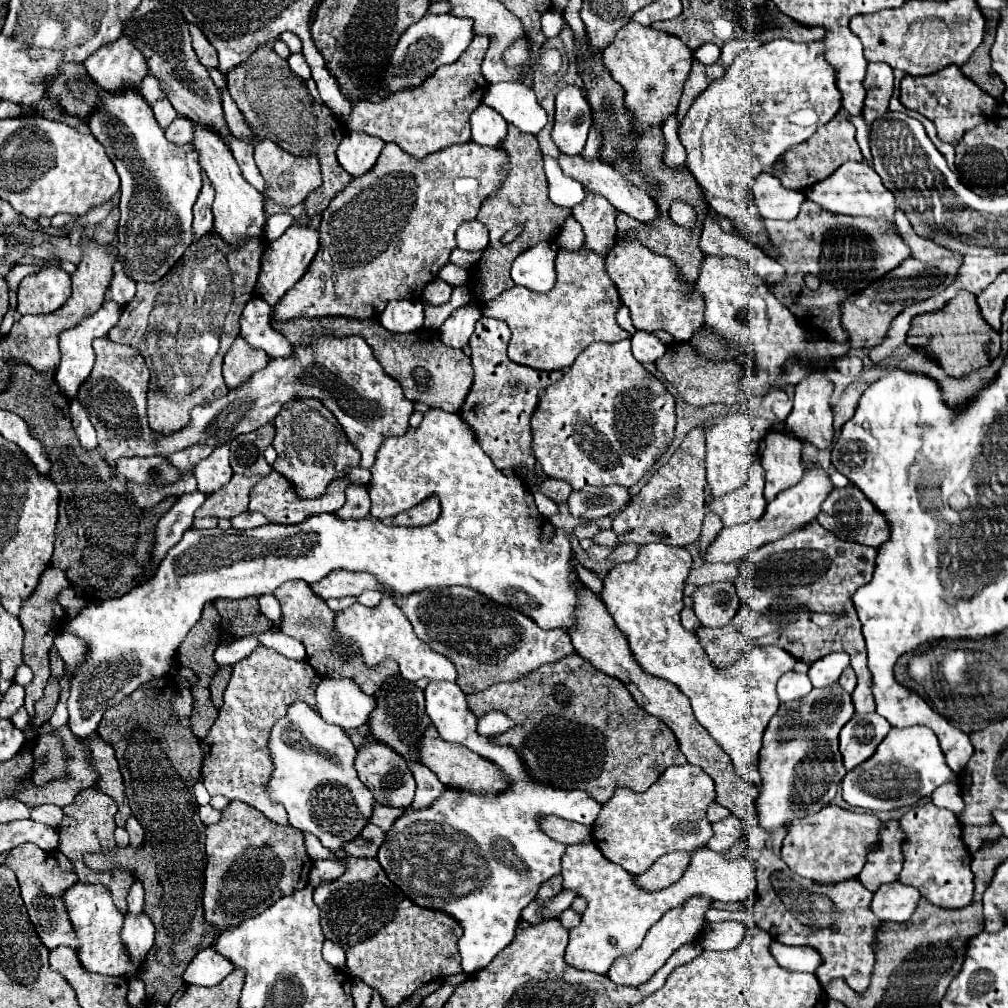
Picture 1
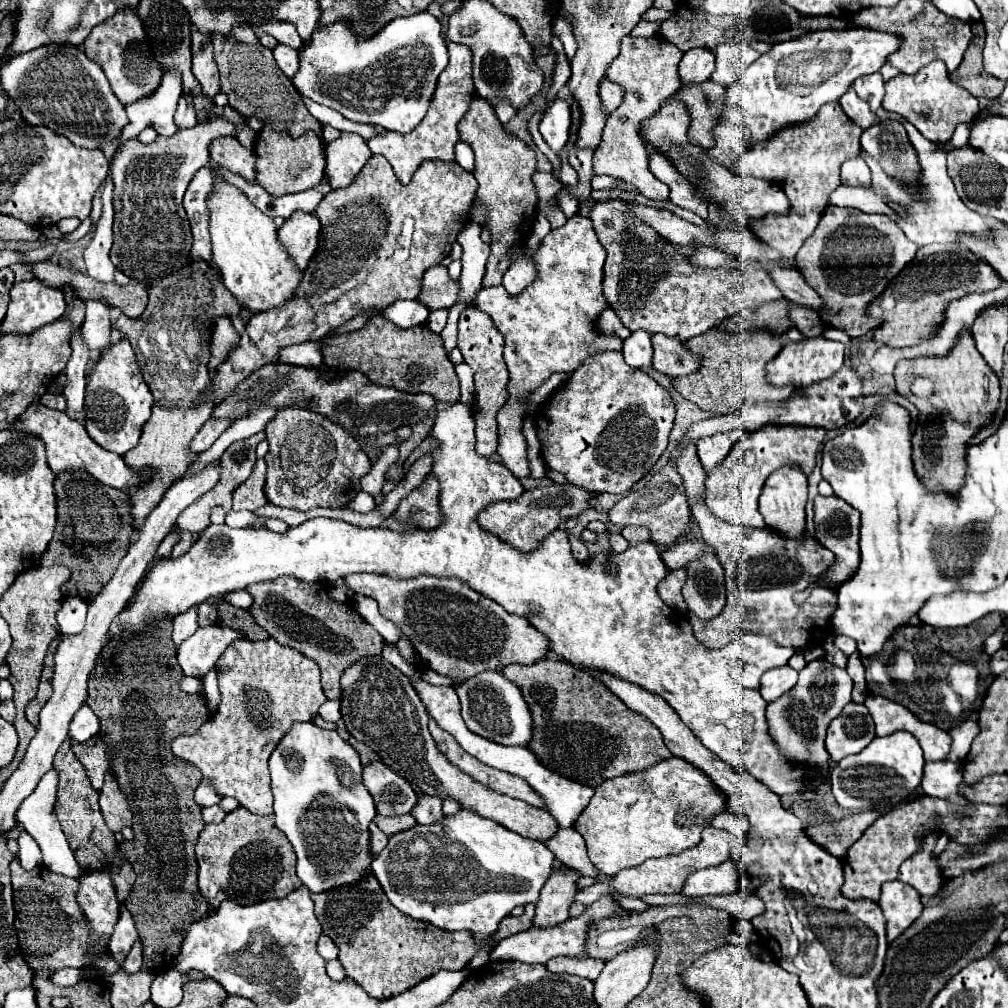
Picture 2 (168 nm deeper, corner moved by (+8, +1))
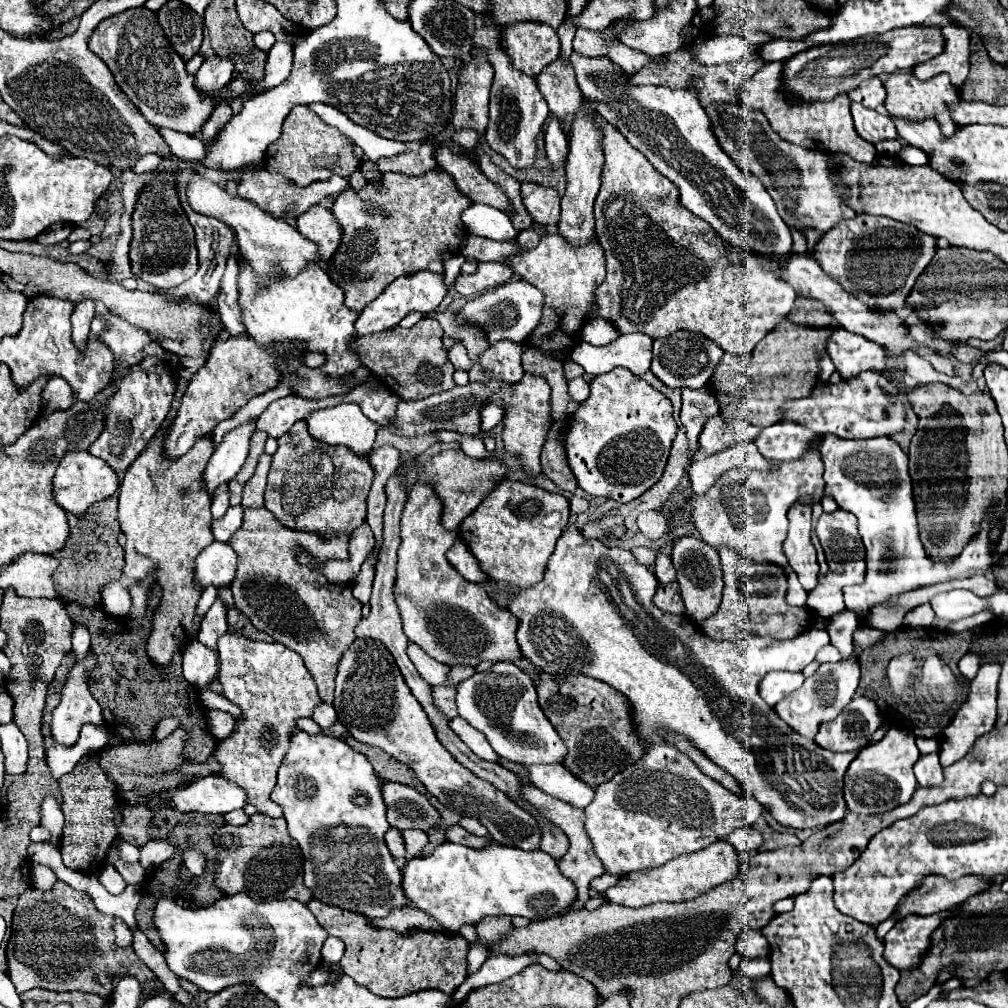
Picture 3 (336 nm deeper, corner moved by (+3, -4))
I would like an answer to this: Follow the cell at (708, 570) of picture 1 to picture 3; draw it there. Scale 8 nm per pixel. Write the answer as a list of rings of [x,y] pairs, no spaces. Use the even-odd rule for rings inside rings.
[[[675,581],[667,583],[667,585],[659,585],[657,593],[653,597],[653,603],[665,613],[675,613],[675,615],[685,613],[685,603],[679,593],[679,583],[675,583]]]

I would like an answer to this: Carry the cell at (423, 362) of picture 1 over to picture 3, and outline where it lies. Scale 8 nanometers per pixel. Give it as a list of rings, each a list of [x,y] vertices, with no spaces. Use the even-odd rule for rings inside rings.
[[[423,317],[415,327],[391,327],[381,333],[363,335],[351,343],[351,349],[359,355],[361,365],[365,365],[375,379],[389,381],[383,383],[385,389],[395,393],[401,399],[423,399],[435,393],[443,393],[455,387],[451,361],[447,359],[447,349],[441,343],[443,329],[439,321]],[[393,381],[393,383],[391,383]]]

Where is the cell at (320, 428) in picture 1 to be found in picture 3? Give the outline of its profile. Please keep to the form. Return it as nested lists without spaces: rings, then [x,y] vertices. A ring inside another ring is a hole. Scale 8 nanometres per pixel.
[[[307,421],[295,423],[287,435],[281,435],[279,449],[273,455],[269,481],[265,489],[265,507],[291,529],[327,533],[351,533],[367,515],[367,495],[373,483],[371,463],[347,447],[315,443],[307,431]]]

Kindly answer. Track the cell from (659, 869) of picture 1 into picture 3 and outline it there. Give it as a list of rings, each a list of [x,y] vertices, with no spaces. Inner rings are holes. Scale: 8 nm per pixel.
[[[717,841],[697,853],[671,859],[661,867],[635,871],[631,875],[619,877],[619,881],[605,891],[605,899],[611,903],[617,903],[617,905],[625,905],[625,907],[643,907],[643,905],[651,905],[657,901],[671,901],[671,903],[689,901],[729,879],[733,879],[737,875],[737,871],[739,871],[737,851],[731,847],[731,843]]]

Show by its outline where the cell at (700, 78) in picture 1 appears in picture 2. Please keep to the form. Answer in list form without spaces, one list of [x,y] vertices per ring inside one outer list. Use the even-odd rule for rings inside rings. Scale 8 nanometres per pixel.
[[[706,80],[698,86],[688,86],[680,92],[680,98],[690,108],[690,138],[694,144],[714,148],[714,136],[710,132],[724,112],[724,94],[726,88],[714,84],[712,80]]]

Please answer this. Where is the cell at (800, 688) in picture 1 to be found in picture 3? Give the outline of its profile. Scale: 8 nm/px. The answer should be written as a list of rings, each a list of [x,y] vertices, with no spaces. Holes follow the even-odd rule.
[[[771,671],[759,685],[759,695],[771,707],[775,707],[785,695],[791,695],[803,685],[803,673],[787,673],[787,671]]]

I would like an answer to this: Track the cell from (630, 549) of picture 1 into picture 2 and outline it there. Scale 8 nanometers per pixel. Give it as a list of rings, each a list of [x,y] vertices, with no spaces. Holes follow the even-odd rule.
[[[626,526],[622,530],[622,536],[630,542],[630,544],[640,544],[640,542],[650,542],[650,530],[644,526]]]

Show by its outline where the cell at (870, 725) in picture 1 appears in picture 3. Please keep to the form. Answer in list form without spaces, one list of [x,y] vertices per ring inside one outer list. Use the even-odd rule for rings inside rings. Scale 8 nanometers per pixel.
[[[857,695],[837,719],[821,725],[815,743],[833,753],[861,751],[879,729],[879,723],[883,723],[883,717],[875,701]]]

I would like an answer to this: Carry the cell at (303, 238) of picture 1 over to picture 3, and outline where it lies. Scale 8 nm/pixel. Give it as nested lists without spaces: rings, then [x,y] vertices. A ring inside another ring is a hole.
[[[315,205],[309,211],[305,211],[297,219],[297,231],[305,237],[311,239],[319,247],[319,255],[323,259],[331,259],[339,241],[341,241],[341,227],[335,221],[331,209],[323,205]]]

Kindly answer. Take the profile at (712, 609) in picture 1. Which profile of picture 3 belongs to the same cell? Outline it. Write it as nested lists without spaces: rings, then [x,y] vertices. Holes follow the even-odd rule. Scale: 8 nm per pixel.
[[[681,537],[675,541],[671,557],[677,569],[677,583],[681,587],[687,617],[699,623],[715,615],[715,609],[719,609],[719,603],[721,603],[721,591],[723,591],[723,571],[721,571],[717,551],[713,547],[707,547],[707,543],[703,543],[697,537]]]

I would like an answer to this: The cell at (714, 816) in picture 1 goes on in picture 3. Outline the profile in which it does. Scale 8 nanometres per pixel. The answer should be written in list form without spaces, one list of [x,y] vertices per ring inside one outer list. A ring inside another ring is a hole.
[[[749,825],[735,829],[731,835],[727,835],[727,841],[729,841],[739,853],[743,853],[743,851],[755,851],[755,849],[759,849],[759,847],[763,845],[761,833],[759,833],[755,827],[749,827]]]

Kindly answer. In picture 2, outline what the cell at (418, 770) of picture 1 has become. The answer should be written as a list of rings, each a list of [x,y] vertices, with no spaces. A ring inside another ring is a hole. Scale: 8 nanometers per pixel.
[[[424,794],[418,800],[418,806],[412,810],[412,816],[416,818],[418,824],[440,822],[444,818],[444,814],[442,814],[442,802],[438,802],[438,798],[430,798],[428,794]]]

